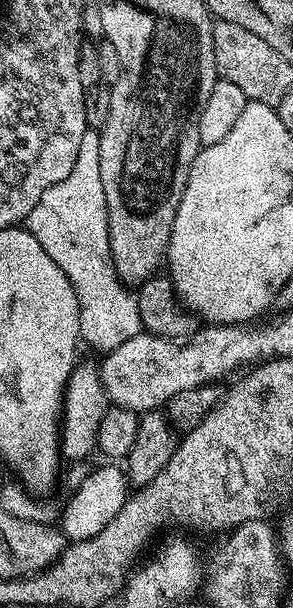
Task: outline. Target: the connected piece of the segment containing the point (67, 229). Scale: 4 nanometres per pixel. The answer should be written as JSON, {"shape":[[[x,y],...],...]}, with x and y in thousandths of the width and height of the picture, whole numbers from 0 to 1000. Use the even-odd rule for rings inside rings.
{"shape":[[[297,214],[273,227],[273,253],[259,253],[259,273],[218,299],[191,299],[150,319],[137,332],[109,339],[82,363],[85,373],[150,405],[150,418],[218,444],[246,477],[259,477],[273,543],[283,567],[311,566],[334,582],[423,569],[437,556],[464,556],[488,544],[478,530],[478,503],[468,485],[396,451],[375,416],[375,367],[355,326],[355,306],[341,301],[341,222]]]}

